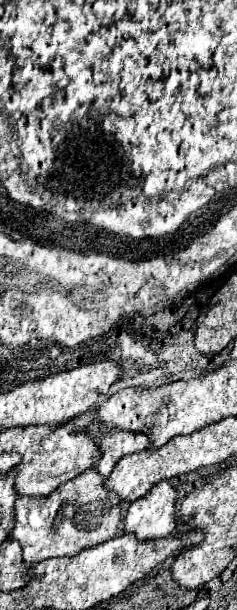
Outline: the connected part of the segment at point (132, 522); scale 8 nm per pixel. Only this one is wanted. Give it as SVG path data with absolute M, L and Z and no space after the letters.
M160 481L152 491L130 503L124 515L124 533L136 535L138 541L154 541L168 537L176 527L174 511L176 491L168 481Z

